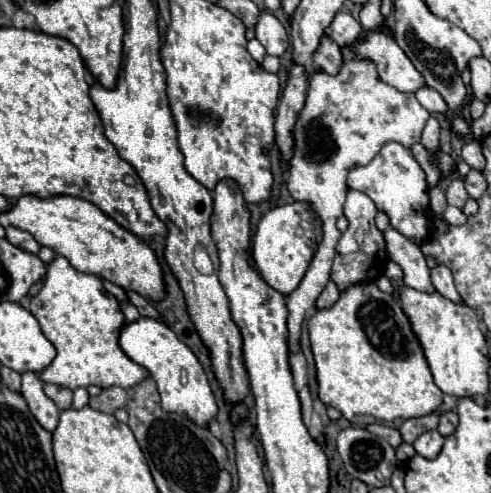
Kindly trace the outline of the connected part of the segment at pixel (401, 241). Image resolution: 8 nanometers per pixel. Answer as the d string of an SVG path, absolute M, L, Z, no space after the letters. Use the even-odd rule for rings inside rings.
M384 212L376 214L376 228L384 234L388 256L404 270L404 284L414 290L434 292L434 286L428 278L430 268L426 266L426 258L420 246L414 240L400 234L398 230L394 230L390 226L390 218Z

